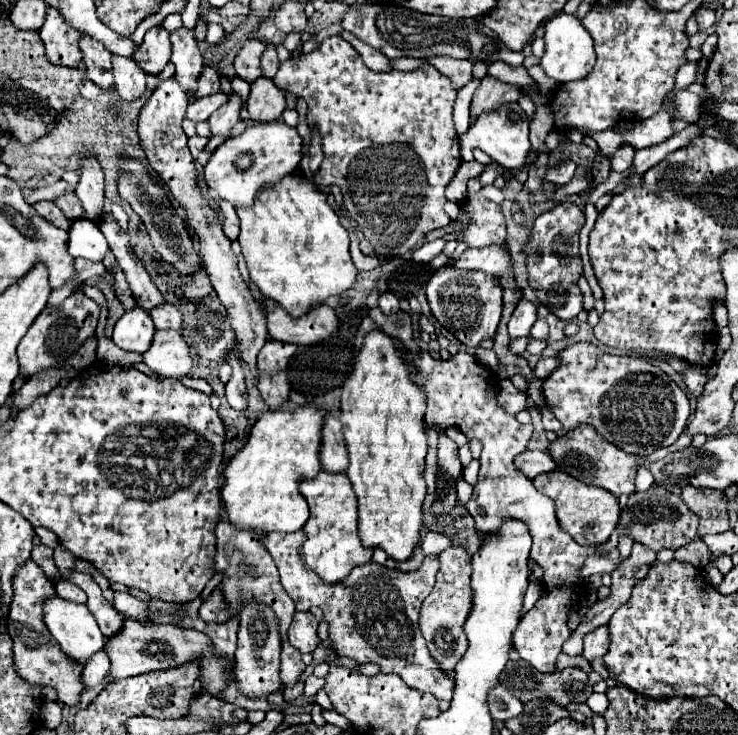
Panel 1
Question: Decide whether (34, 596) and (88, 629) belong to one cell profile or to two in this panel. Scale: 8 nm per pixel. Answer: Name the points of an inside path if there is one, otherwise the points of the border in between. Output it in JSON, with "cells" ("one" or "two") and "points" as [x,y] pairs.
{"cells":"two","points":[[57,595],[47,597],[43,607],[44,622],[55,641]]}

